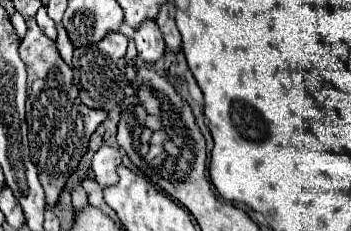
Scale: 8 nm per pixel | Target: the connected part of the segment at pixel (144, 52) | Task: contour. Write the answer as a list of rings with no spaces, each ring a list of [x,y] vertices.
[[[144,21],[140,27],[136,27],[134,43],[138,49],[138,57],[148,63],[156,63],[164,55],[164,41],[158,25],[154,21]]]

